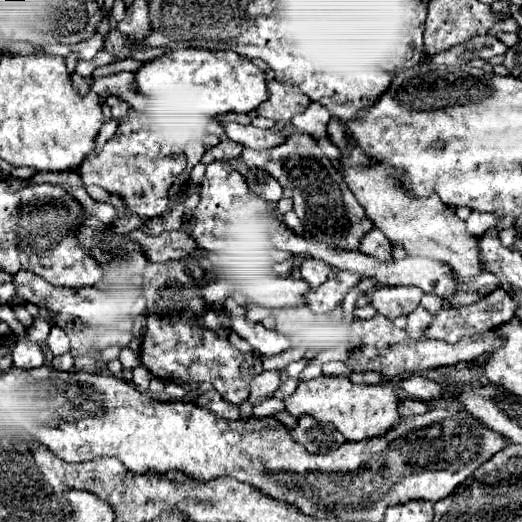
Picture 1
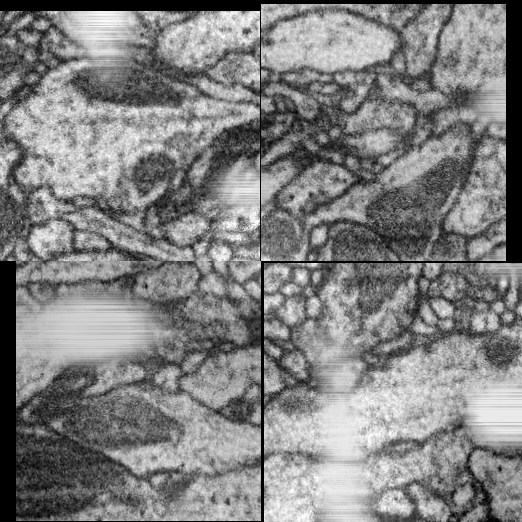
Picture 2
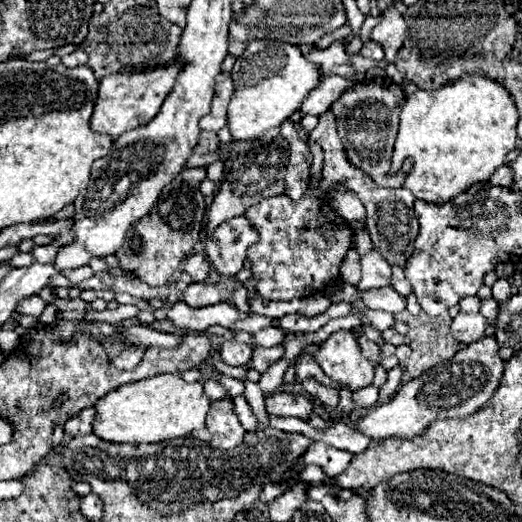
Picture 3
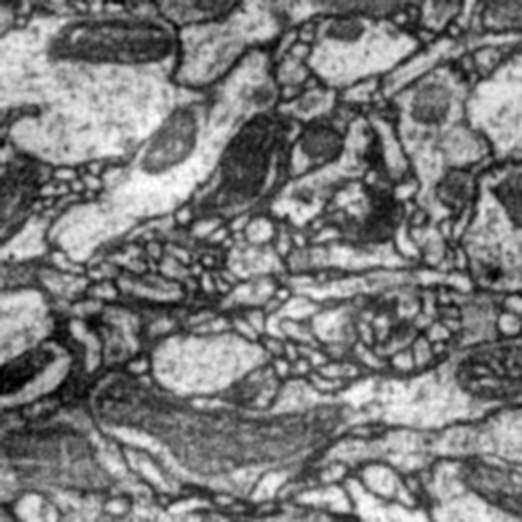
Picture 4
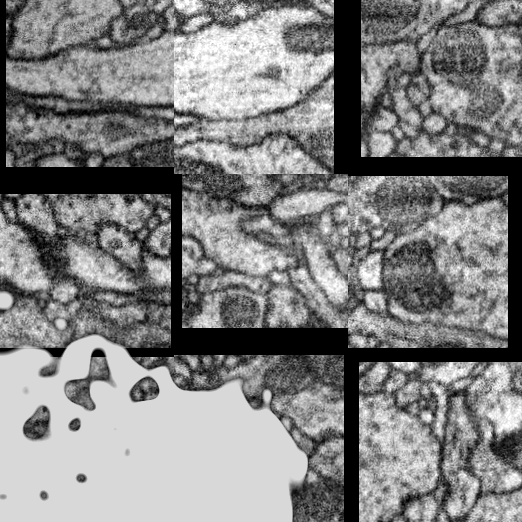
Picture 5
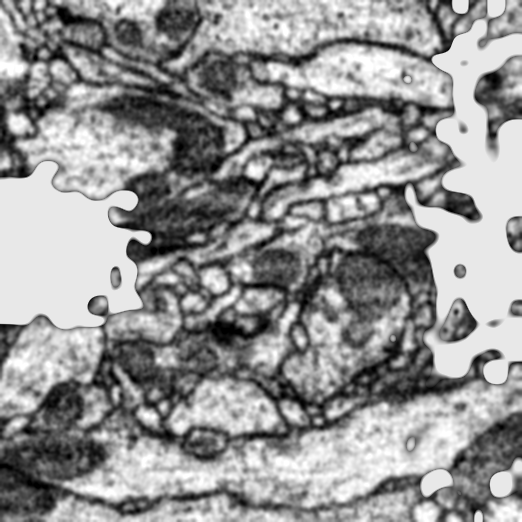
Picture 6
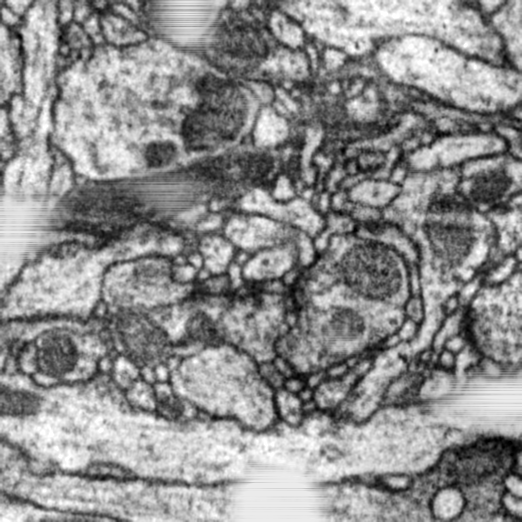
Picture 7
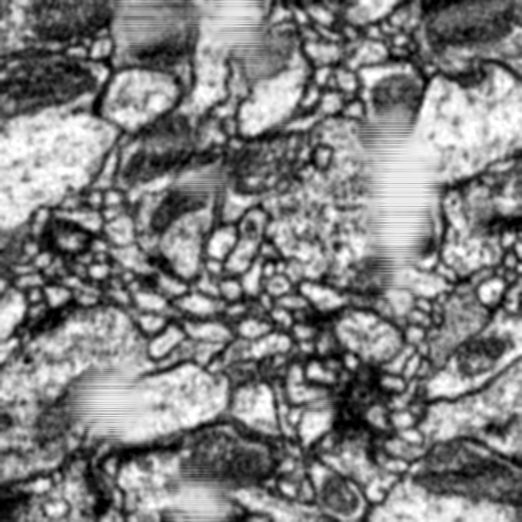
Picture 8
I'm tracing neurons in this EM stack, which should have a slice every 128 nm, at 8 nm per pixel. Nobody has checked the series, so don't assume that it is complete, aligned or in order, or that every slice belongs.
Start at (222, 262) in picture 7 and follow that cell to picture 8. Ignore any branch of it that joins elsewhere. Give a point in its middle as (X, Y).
(222, 239)

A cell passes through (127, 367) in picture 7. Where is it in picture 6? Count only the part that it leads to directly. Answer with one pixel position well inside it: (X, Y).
(134, 395)

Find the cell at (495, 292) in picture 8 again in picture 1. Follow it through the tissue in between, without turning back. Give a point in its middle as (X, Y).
(64, 362)

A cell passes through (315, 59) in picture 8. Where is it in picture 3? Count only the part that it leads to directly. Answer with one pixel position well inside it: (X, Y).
(334, 61)

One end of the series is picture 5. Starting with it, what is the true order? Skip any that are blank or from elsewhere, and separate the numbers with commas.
5, 7, 6, 2, 1, 4, 3, 8

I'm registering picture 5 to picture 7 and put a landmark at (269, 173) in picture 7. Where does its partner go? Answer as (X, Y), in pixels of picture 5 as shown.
(369, 329)

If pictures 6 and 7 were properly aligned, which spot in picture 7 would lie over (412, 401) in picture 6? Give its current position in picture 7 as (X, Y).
(393, 396)

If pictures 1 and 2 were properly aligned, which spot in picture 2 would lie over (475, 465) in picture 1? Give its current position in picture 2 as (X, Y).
(99, 447)

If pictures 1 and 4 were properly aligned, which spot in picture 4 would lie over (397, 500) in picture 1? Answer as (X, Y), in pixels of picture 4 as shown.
(162, 452)

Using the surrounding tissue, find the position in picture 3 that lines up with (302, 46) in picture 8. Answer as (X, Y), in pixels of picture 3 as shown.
(282, 65)

